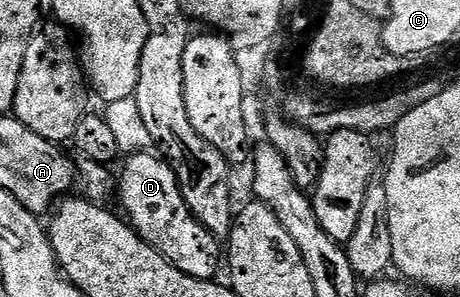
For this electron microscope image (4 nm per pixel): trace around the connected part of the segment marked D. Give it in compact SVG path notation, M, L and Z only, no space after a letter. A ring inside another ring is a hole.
M148 151L129 154L123 163L124 168L118 171L118 203L124 206L123 214L142 241L170 261L174 269L195 279L215 280L216 270L222 267L221 240L214 238L190 213L171 165L159 154Z

